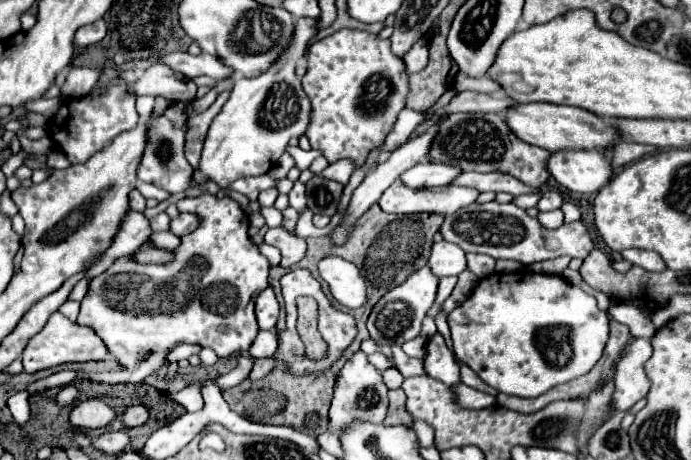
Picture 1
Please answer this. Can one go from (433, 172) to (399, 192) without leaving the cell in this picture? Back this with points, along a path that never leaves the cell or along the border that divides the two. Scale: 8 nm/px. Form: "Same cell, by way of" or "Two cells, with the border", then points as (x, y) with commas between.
Two cells, with the border (399, 178), (407, 187), (415, 189), (452, 184)

